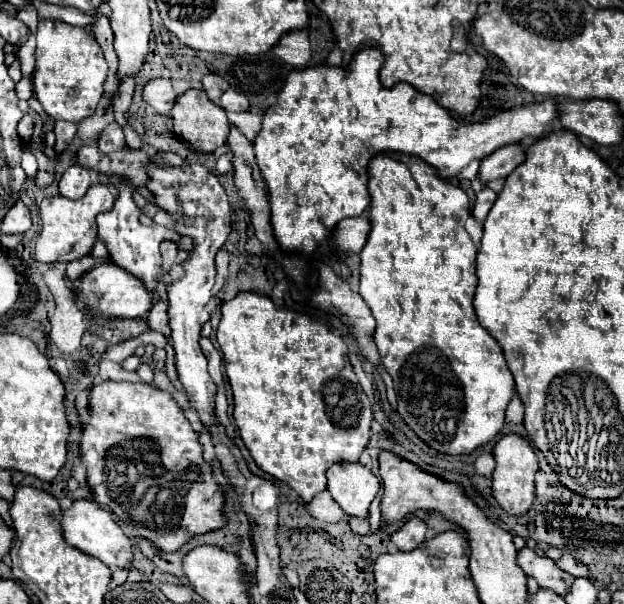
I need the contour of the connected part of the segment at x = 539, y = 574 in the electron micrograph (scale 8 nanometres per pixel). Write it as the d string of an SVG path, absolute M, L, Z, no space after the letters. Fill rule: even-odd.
M523 548L517 552L517 564L519 568L527 574L533 576L541 588L551 588L551 580L549 580L549 568L551 568L551 560L545 556L539 556L535 550L531 548Z

